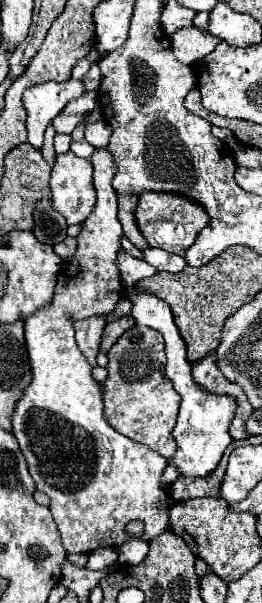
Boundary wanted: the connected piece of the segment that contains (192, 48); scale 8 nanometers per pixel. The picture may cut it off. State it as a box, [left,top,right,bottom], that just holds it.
[171,26,221,66]

